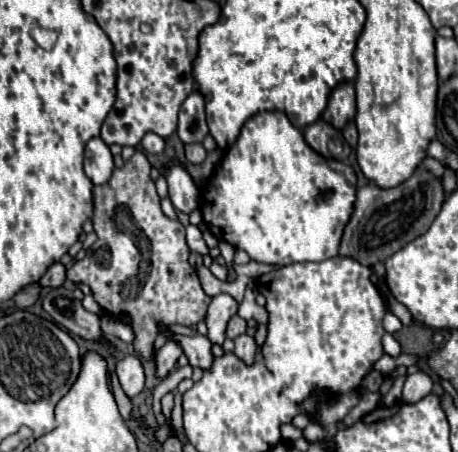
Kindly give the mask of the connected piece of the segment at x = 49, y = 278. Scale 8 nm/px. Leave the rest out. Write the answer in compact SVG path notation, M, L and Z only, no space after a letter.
M53 263L47 273L41 277L41 287L59 287L65 281L65 267L61 263Z

